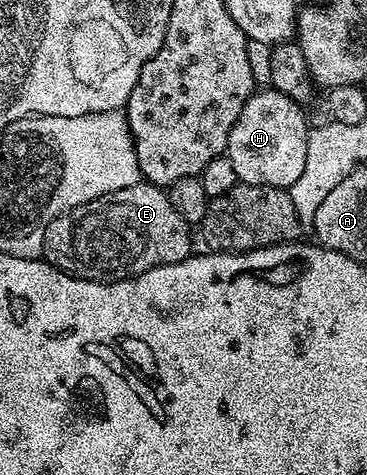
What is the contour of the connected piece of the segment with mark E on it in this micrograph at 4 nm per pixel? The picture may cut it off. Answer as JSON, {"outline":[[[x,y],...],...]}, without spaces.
{"outline":[[[140,181],[132,185],[132,187],[126,187],[125,189],[117,189],[113,193],[103,196],[101,201],[93,203],[86,203],[85,205],[77,205],[73,210],[66,211],[64,215],[59,216],[58,219],[53,220],[47,227],[47,236],[45,239],[45,247],[48,252],[52,251],[53,262],[60,271],[67,272],[68,275],[78,275],[81,279],[97,279],[100,281],[114,281],[117,279],[134,279],[135,276],[145,273],[149,269],[154,267],[160,267],[161,265],[169,265],[170,263],[176,263],[177,261],[185,261],[193,253],[193,247],[191,247],[191,231],[193,231],[192,224],[184,221],[181,217],[181,213],[177,213],[177,209],[173,209],[173,205],[169,201],[166,190],[162,187],[157,187],[153,183],[146,181]]]}

